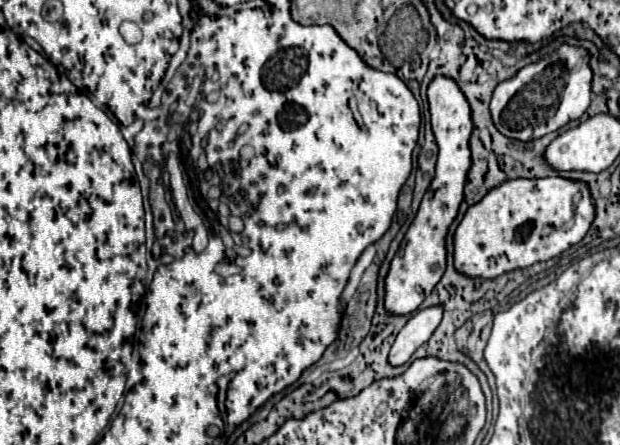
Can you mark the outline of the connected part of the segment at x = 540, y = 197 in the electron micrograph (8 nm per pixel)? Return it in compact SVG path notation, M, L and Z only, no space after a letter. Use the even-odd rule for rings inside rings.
M561 176L551 178L517 178L493 188L481 202L471 206L455 232L455 268L467 276L497 278L505 272L527 268L535 262L549 260L569 246L583 240L595 220L595 206L587 182Z

